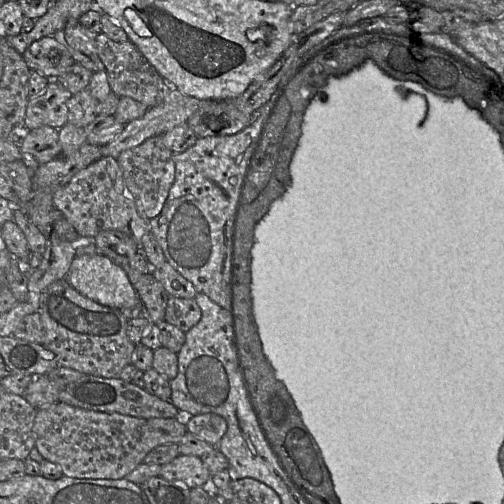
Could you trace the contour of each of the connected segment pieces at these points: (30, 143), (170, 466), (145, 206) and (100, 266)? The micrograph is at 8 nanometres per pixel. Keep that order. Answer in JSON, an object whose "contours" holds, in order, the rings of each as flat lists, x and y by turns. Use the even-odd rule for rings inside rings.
{"contours":[[[41,126,29,130,20,141,19,148,27,167,34,171,39,165,45,164,61,154,59,129]],[[181,454,163,465,160,472,160,477,181,483,190,489,205,485,211,476,212,473,200,457]],[[158,135,145,140,136,147,123,151,116,159,126,189,133,199,138,213,144,219,155,218,164,206,175,178,175,164,172,156,172,151,163,142,163,135]],[[77,255,65,279,81,295,103,306,123,309,142,303,124,270,104,255]]]}

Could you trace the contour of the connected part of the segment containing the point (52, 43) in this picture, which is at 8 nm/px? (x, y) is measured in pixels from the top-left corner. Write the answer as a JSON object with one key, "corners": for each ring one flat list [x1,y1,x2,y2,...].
{"corners":[[52,36,34,41,23,53,23,58,31,71,49,80,56,80,75,63,68,47]]}

